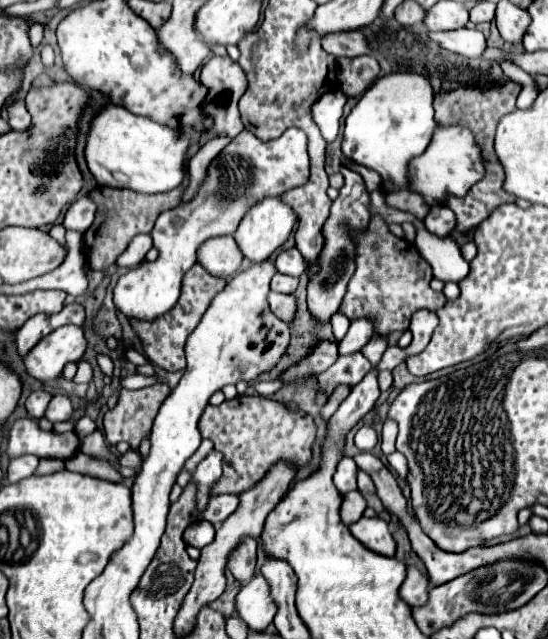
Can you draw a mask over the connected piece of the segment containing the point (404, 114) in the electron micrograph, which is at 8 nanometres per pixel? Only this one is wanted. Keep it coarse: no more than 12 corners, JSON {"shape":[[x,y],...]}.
{"shape":[[379,77],[345,119],[343,155],[409,187],[435,133],[433,87]]}

